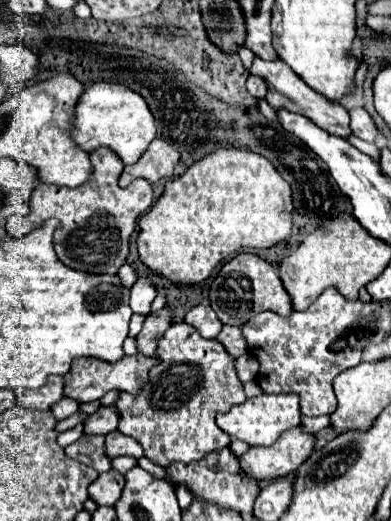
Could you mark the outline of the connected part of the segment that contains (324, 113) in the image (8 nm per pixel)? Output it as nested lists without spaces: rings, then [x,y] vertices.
[[[255,56],[249,72],[265,78],[265,82],[267,82],[267,96],[265,98],[273,108],[287,108],[291,112],[303,114],[309,120],[313,120],[319,128],[327,130],[329,134],[341,136],[341,138],[349,138],[353,134],[351,128],[349,128],[349,112],[341,104],[329,102],[327,98],[317,94],[313,88],[309,88],[289,66],[285,66],[285,62],[281,62],[281,60],[263,60],[263,58]]]

